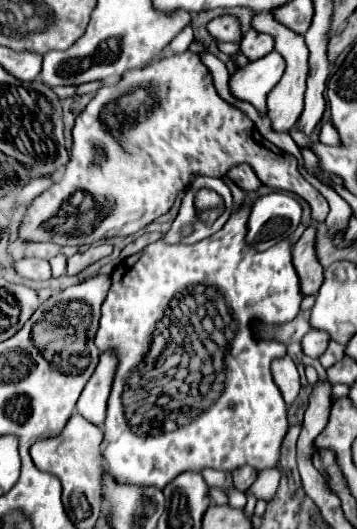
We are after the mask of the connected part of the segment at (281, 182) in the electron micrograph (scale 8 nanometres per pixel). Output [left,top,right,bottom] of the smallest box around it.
[17,51,329,245]

